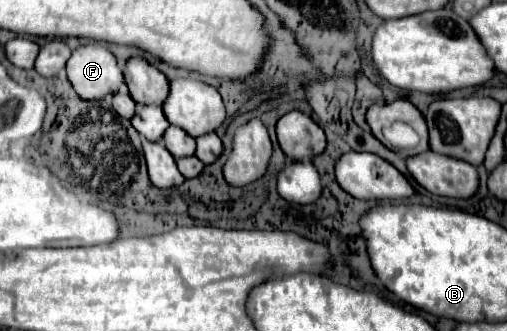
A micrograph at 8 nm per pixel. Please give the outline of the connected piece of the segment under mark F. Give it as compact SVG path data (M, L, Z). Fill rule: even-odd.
M87 41L73 51L67 61L67 77L83 99L101 99L111 95L123 83L117 59L97 41Z

